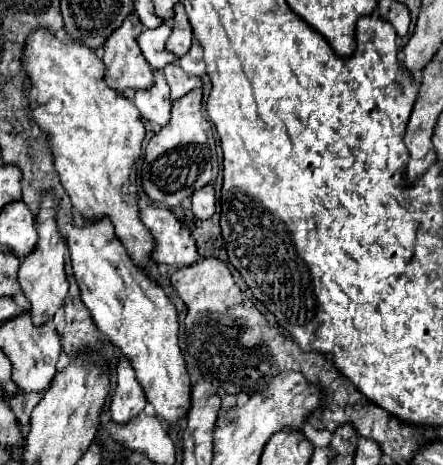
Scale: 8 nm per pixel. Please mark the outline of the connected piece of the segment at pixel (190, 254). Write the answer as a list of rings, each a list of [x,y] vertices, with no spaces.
[[[145,207],[139,211],[143,225],[149,229],[155,247],[151,259],[155,263],[167,263],[185,267],[197,261],[197,247],[189,235],[189,229],[167,207]]]

